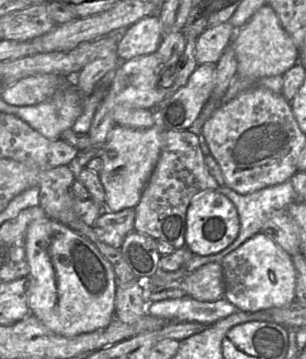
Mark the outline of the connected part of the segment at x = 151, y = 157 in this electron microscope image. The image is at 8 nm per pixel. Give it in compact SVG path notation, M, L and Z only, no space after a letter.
M157 122L154 126L147 129L131 129L115 125L109 132L101 153L103 167L99 173L100 181L105 190L105 207L108 211L119 212L125 208L135 208L138 204L150 175L158 162L164 130L170 129L164 129L163 126Z

